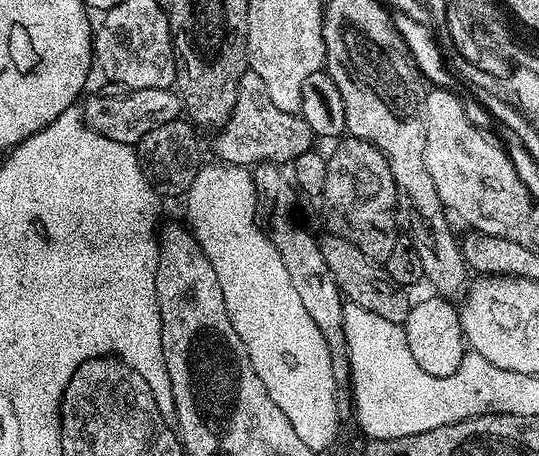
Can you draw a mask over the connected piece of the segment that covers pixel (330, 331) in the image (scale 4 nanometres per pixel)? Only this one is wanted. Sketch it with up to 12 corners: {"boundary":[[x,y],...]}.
{"boundary":[[278,165],[253,174],[271,194],[269,237],[331,353],[349,378],[345,299],[319,238],[291,219],[296,191]]}

